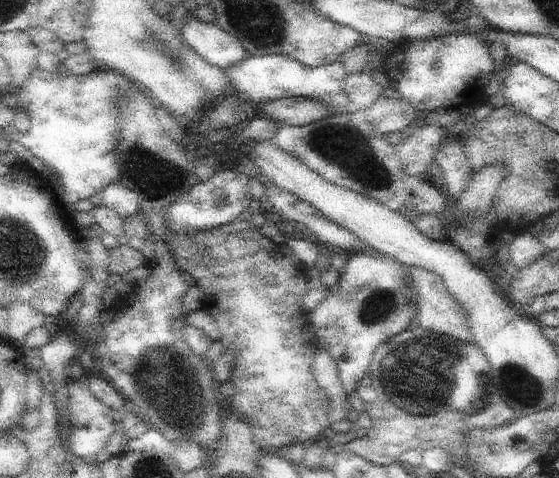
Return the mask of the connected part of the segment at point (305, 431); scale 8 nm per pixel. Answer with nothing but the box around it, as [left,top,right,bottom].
[165,219,329,452]

